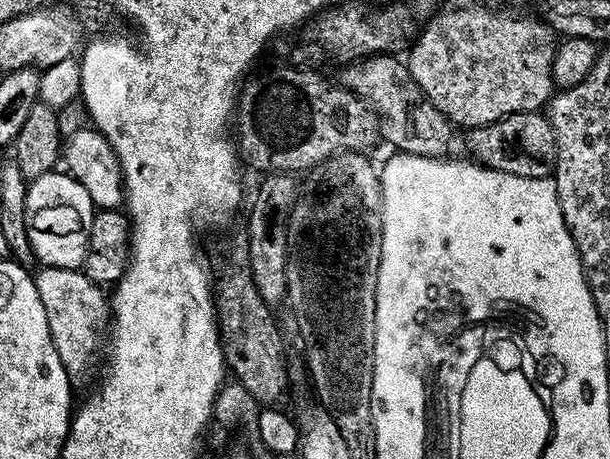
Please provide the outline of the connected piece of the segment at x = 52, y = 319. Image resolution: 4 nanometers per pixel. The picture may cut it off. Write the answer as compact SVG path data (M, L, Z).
M41 267L36 272L39 297L47 309L51 337L59 349L59 357L66 365L85 363L97 351L97 338L101 330L111 323L111 299L100 286L88 278L84 270L64 271L54 267Z

